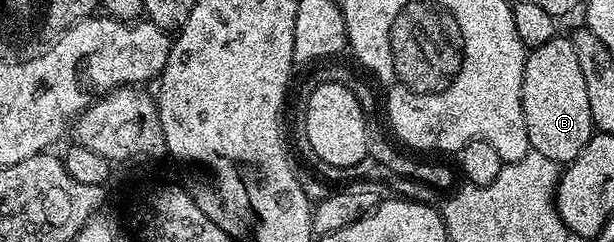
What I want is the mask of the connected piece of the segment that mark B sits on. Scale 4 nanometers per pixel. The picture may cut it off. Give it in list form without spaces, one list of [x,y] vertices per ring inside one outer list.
[[[556,35],[549,43],[530,50],[523,72],[523,114],[532,150],[560,163],[570,163],[589,143],[593,132],[589,115],[589,95],[585,91],[585,75],[577,63],[577,51],[566,36]]]

